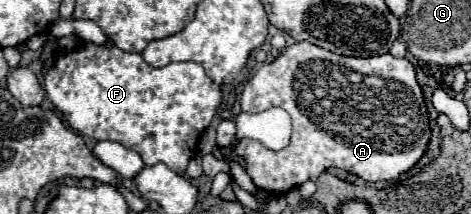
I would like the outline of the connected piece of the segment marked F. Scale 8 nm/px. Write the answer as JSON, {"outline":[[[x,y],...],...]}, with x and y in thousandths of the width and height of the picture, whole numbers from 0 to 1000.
{"outline":[[[176,196],[168,224],[159,224],[155,243],[142,243],[142,252],[130,252],[117,290],[117,308],[100,336],[96,355],[96,421],[100,421],[100,458],[113,477],[113,495],[130,523],[134,561],[168,626],[180,626],[189,645],[202,645],[202,654],[240,654],[240,664],[253,664],[261,673],[265,692],[278,692],[287,701],[291,720],[299,720],[304,757],[312,776],[325,776],[333,757],[346,757],[355,766],[367,804],[376,813],[393,813],[397,794],[397,766],[401,748],[414,729],[414,701],[418,701],[418,664],[423,664],[423,636],[431,626],[431,607],[448,579],[465,486],[469,486],[469,411],[435,346],[431,308],[418,299],[418,290],[367,290],[367,299],[355,299],[346,318],[325,318],[316,299],[308,299],[308,280],[299,271],[299,252],[274,252],[274,243],[261,243],[244,215],[206,215],[197,196]]]}

